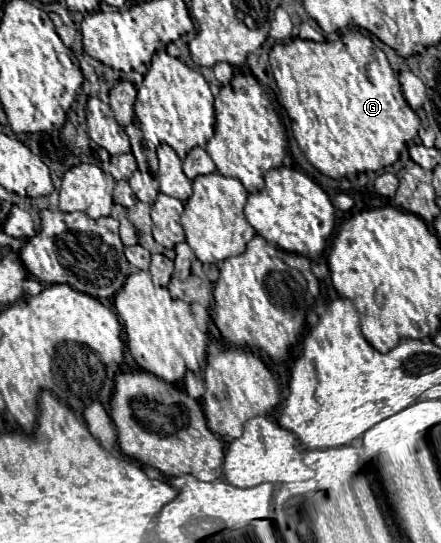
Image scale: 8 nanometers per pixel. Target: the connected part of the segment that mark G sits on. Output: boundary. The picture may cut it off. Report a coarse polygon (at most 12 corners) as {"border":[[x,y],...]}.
{"border":[[357,30],[273,46],[307,160],[343,180],[417,138],[383,50]]}

